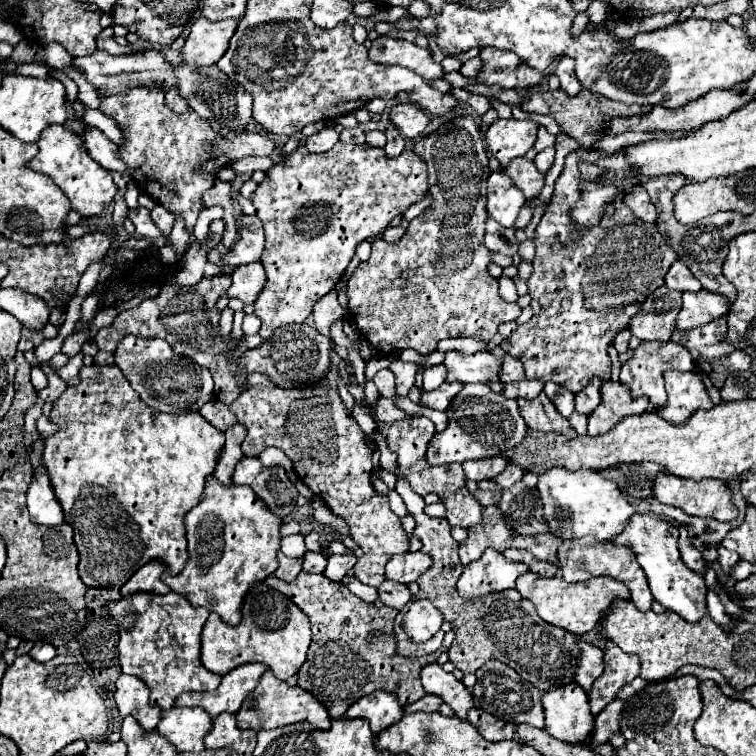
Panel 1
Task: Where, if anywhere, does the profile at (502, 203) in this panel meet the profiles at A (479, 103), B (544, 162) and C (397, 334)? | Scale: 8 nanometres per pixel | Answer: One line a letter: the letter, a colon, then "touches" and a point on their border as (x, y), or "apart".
A: apart
B: apart
C: touches (486, 196)

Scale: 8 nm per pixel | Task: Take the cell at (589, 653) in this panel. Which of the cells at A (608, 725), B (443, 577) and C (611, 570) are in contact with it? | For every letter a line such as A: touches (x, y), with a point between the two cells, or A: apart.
A: apart
B: touches (580, 659)
C: apart

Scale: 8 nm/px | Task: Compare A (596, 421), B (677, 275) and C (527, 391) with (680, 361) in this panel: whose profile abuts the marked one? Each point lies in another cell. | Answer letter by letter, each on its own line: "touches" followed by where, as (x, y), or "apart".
A: touches (633, 396)
B: apart
C: apart

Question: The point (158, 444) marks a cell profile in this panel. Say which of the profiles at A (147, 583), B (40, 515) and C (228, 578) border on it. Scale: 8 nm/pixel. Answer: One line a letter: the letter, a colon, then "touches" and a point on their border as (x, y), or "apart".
A: touches (141, 567)
B: touches (55, 496)
C: touches (185, 531)

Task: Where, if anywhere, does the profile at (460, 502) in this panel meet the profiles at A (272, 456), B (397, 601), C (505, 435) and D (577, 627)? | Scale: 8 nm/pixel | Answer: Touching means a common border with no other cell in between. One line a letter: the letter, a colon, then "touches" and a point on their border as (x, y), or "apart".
A: apart
B: apart
C: touches (436, 465)
D: apart

